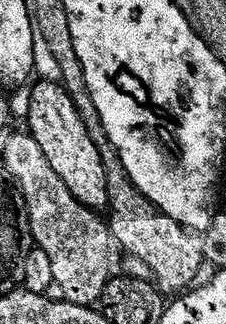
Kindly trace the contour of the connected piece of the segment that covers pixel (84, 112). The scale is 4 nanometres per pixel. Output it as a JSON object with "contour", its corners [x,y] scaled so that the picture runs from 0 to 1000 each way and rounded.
{"contour":[[[305,77],[226,83],[226,136],[208,142],[208,160],[252,185],[252,213],[270,222],[270,238],[261,235],[265,259],[283,262],[288,278],[314,293],[314,306],[403,417],[403,429],[447,460],[456,515],[473,528],[473,565],[482,568],[473,691],[496,741],[513,753],[522,747],[558,784],[615,793],[668,824],[686,877],[717,907],[748,917],[805,907],[841,889],[872,836],[903,827],[912,809],[903,728],[854,710],[819,707],[792,688],[774,688],[774,676],[704,654],[588,574],[588,559],[562,540],[544,503],[522,491],[518,469],[500,460],[500,444],[465,414],[465,395],[438,367],[438,343],[394,290],[394,272],[367,231],[367,207],[332,170]]]}

